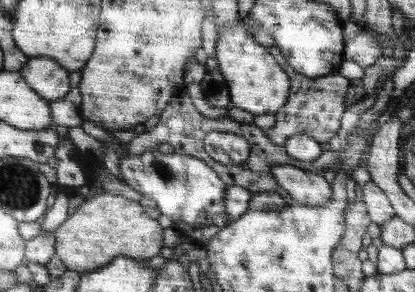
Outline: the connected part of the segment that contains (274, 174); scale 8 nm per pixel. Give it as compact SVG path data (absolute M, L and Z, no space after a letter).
M276 165L272 167L268 174L270 182L274 186L283 187L291 195L292 204L300 205L326 205L328 201L332 201L334 187L330 184L323 175L316 172L310 172L298 167L290 165Z

